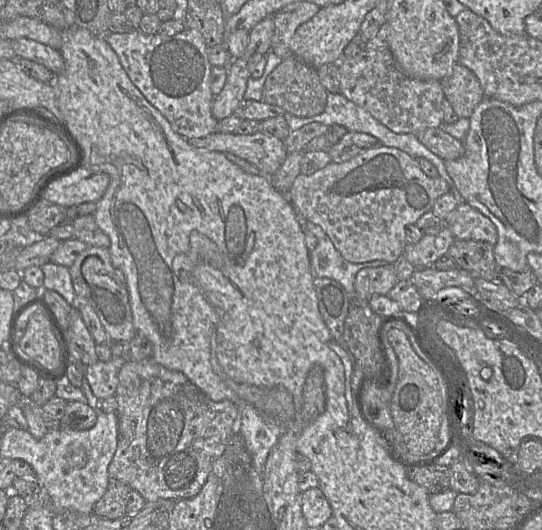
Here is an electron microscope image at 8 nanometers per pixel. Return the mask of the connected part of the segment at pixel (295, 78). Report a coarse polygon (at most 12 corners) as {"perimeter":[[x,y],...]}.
{"perimeter":[[290,55],[267,77],[263,102],[308,118],[327,90],[317,69]]}

